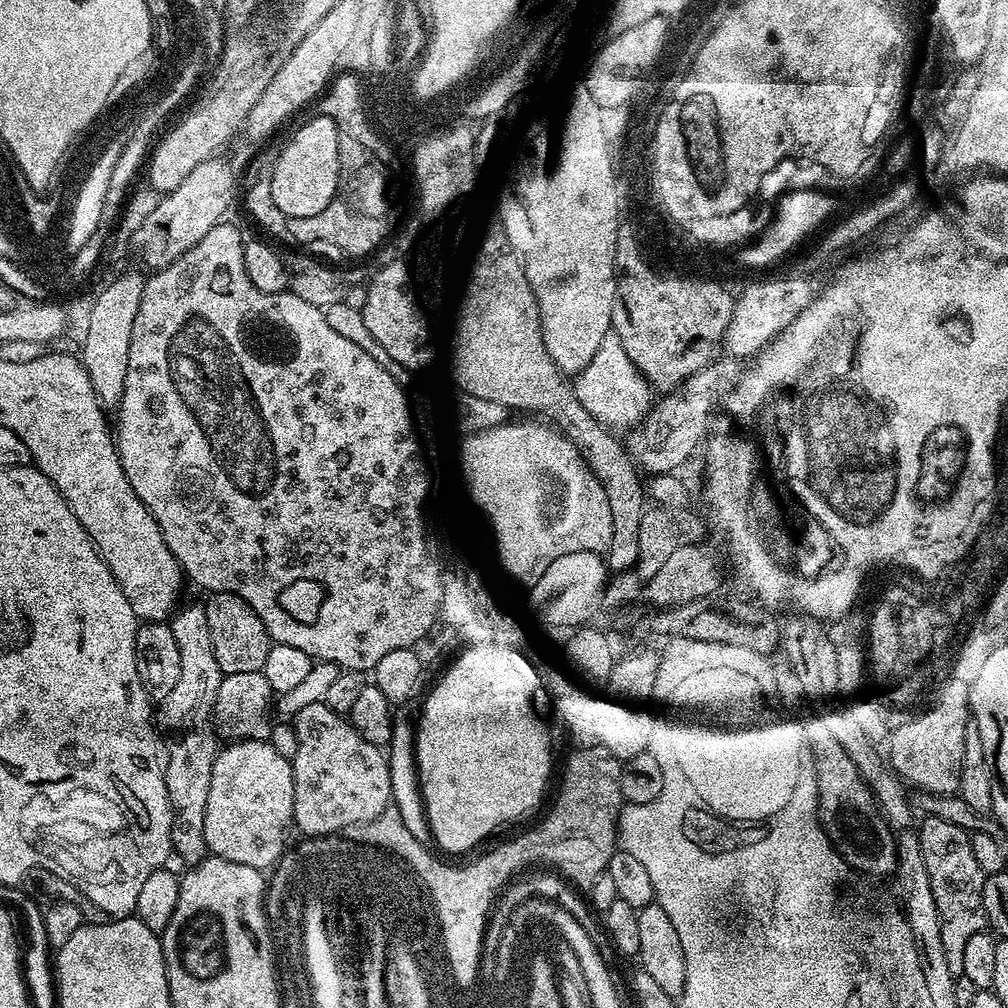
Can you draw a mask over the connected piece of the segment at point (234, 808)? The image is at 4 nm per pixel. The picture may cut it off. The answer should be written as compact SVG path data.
M236 740L229 748L221 747L216 754L214 770L210 774L210 794L206 798L204 837L209 853L242 866L254 866L268 870L286 851L284 839L288 827L293 827L292 803L294 802L294 778L292 761L278 754L268 740Z

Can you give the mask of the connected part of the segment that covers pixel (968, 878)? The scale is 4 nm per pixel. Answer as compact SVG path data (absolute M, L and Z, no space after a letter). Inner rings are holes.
M928 816L918 824L922 858L926 858L926 870L930 874L930 890L934 890L934 902L938 906L938 918L942 922L942 946L946 949L946 962L952 975L963 977L962 956L970 938L988 928L986 910L982 904L985 874L974 859L972 837L960 824L943 820L940 816Z

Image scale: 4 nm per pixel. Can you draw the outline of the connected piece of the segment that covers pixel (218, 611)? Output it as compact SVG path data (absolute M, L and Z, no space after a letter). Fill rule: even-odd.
M213 592L207 599L203 601L203 606L206 610L206 623L210 625L210 646L214 646L214 658L221 673L229 676L263 672L266 654L270 654L273 641L262 618L258 618L258 614L254 614L254 610L250 610L250 606L234 594Z

